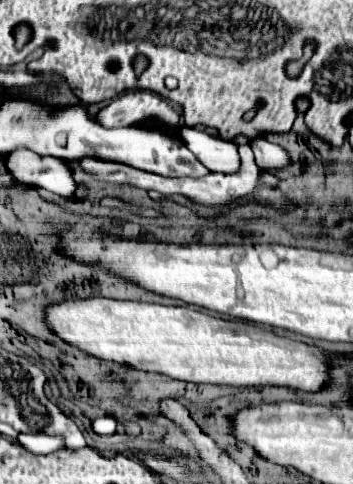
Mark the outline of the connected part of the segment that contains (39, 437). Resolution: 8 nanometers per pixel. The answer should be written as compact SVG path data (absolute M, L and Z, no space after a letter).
M19 433L17 441L35 455L49 455L65 447L65 439L61 435L43 435L43 433Z

